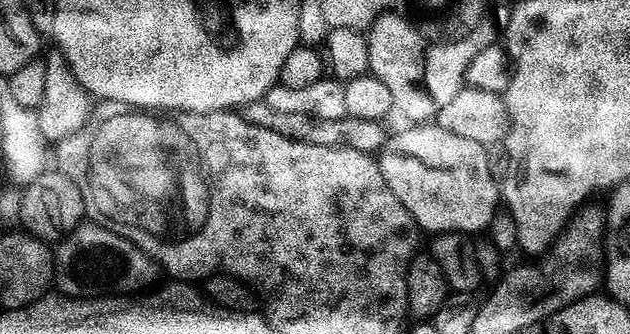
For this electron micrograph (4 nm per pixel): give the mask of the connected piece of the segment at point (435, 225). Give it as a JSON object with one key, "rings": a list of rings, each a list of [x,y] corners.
{"rings":[[[436,124],[410,127],[394,138],[392,135],[376,155],[387,188],[395,192],[399,204],[411,212],[422,231],[462,236],[488,231],[491,220],[499,213],[499,186],[497,190],[486,143],[455,136],[455,132]]]}

